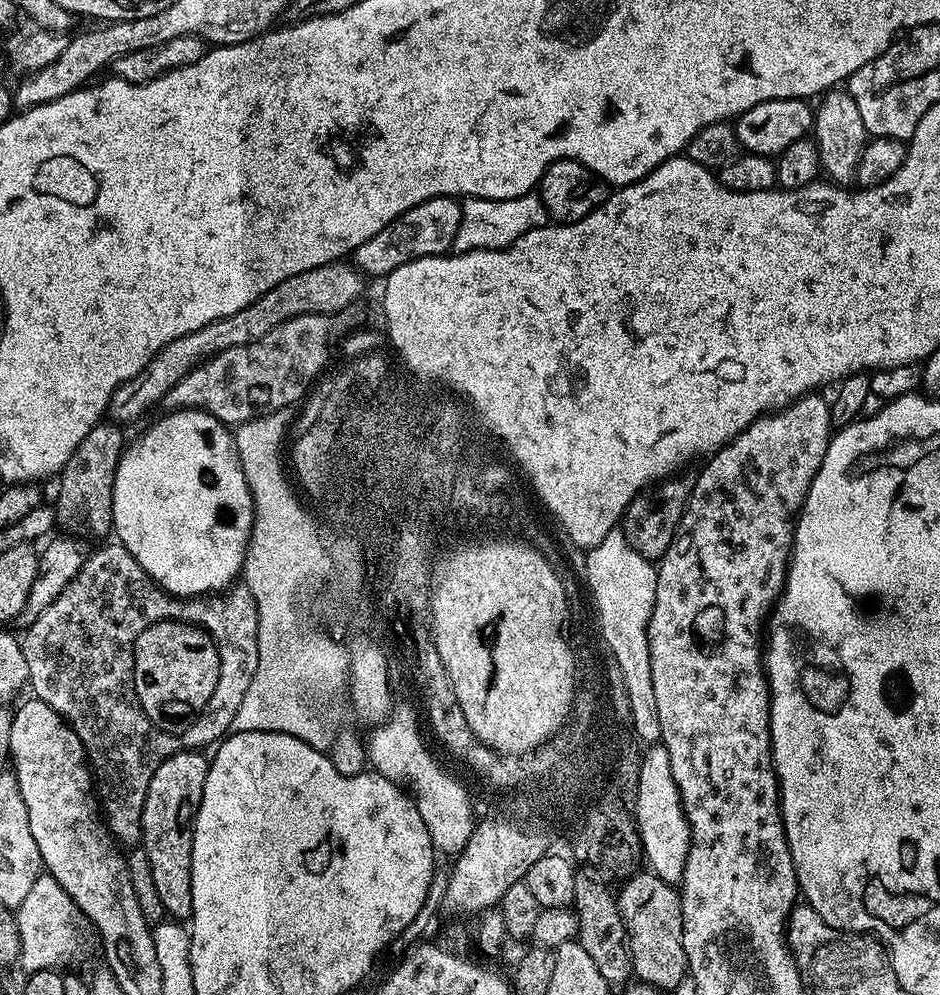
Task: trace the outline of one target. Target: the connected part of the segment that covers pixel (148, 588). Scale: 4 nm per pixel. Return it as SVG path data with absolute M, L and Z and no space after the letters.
M111 542L105 548L97 550L93 556L89 555L85 559L84 564L78 570L76 577L70 582L70 586L66 586L66 590L62 590L62 594L58 594L58 598L54 598L54 602L50 606L46 606L43 612L33 624L27 625L25 636L22 636L24 653L26 654L26 664L28 666L28 684L33 688L35 699L46 702L46 706L50 706L64 720L68 721L68 725L76 731L78 738L84 743L84 755L88 757L88 762L94 776L94 792L98 797L99 803L102 805L102 819L108 825L109 832L121 845L128 844L132 846L141 839L140 823L142 822L142 810L146 802L146 794L150 790L150 778L154 778L154 770L158 770L158 766L162 766L162 762L166 762L166 758L170 758L174 753L181 751L180 736L171 732L159 730L154 722L143 712L142 706L139 704L138 694L135 693L135 642L136 639L147 627L160 620L169 618L179 618L182 621L195 622L197 625L207 629L209 635L215 640L219 647L220 654L220 677L218 684L214 687L214 692L210 696L210 700L206 702L203 709L197 712L194 719L189 723L188 727L182 732L182 737L189 749L204 750L207 744L215 745L217 742L225 739L232 732L232 723L238 714L238 706L242 706L242 698L246 698L246 694L250 690L250 682L254 682L256 671L258 670L258 610L256 602L252 594L246 586L236 586L231 590L225 591L219 598L177 598L168 595L159 584L153 582L150 574L146 574L146 570L142 570L142 566L136 561L134 554L130 554L130 550L126 550L123 544L119 542Z

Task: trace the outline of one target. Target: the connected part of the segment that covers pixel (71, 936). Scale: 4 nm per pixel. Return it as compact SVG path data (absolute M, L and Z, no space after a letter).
M47 872L35 880L30 893L26 894L15 913L19 926L20 959L24 973L41 972L46 968L57 969L70 963L80 950L80 934L76 926L76 907L71 898L62 890Z

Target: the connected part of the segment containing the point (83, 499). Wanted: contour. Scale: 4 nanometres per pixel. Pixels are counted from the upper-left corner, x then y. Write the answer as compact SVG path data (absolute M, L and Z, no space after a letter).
M101 422L93 426L90 434L76 447L64 471L59 473L60 493L54 499L56 523L73 538L104 536L113 531L112 487L120 458L124 455L126 439L119 423Z

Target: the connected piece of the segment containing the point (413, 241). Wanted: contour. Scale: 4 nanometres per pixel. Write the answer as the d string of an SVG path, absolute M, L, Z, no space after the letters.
M436 196L432 200L422 202L406 214L394 218L370 242L362 242L352 253L350 260L359 268L365 277L387 277L389 272L398 270L398 266L406 266L415 260L427 256L442 256L451 249L454 234L458 234L458 226L462 222L461 201L455 196Z

